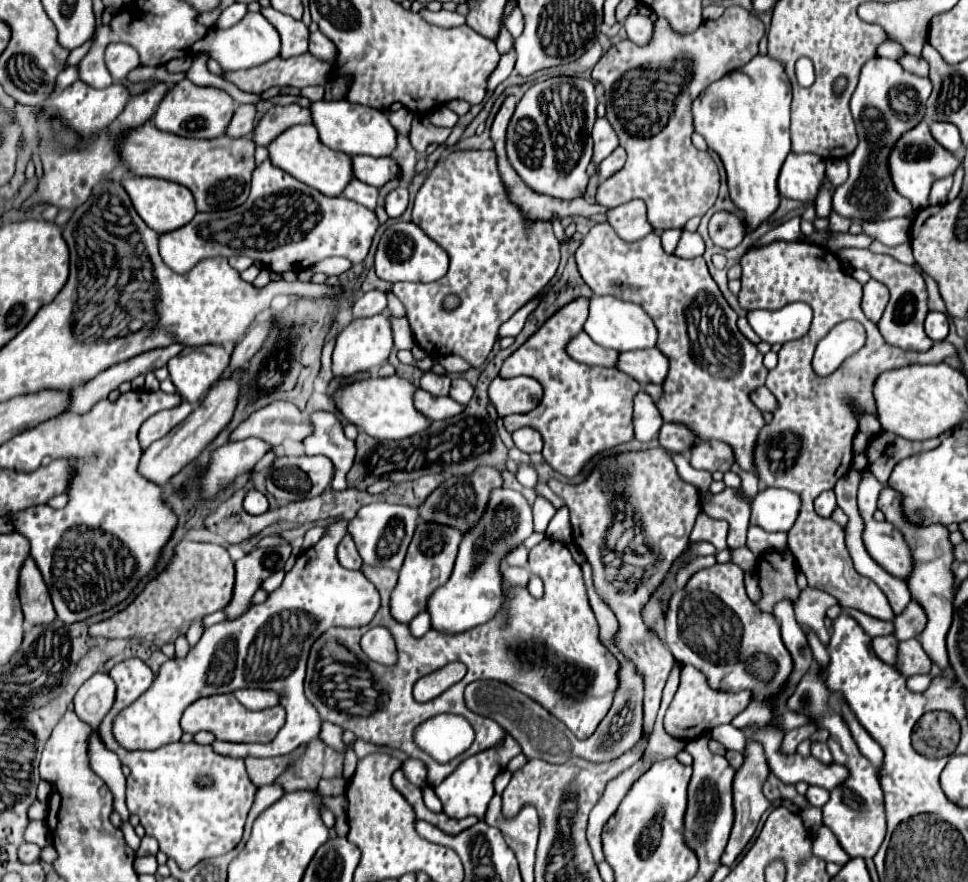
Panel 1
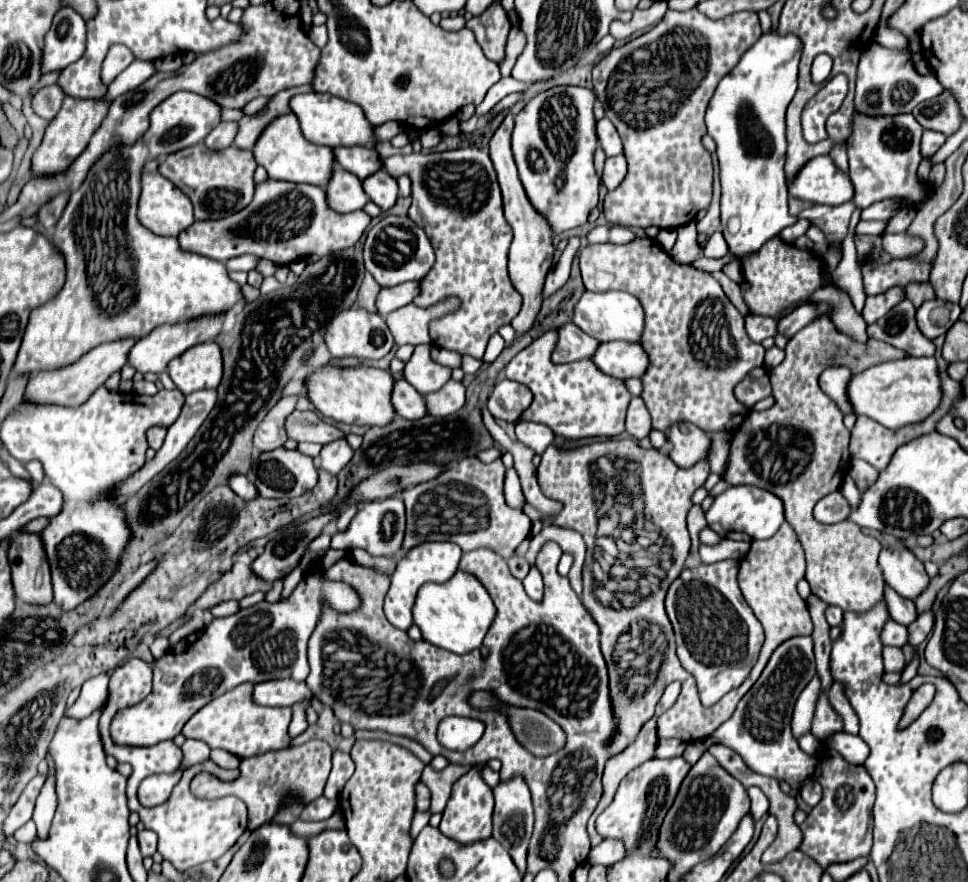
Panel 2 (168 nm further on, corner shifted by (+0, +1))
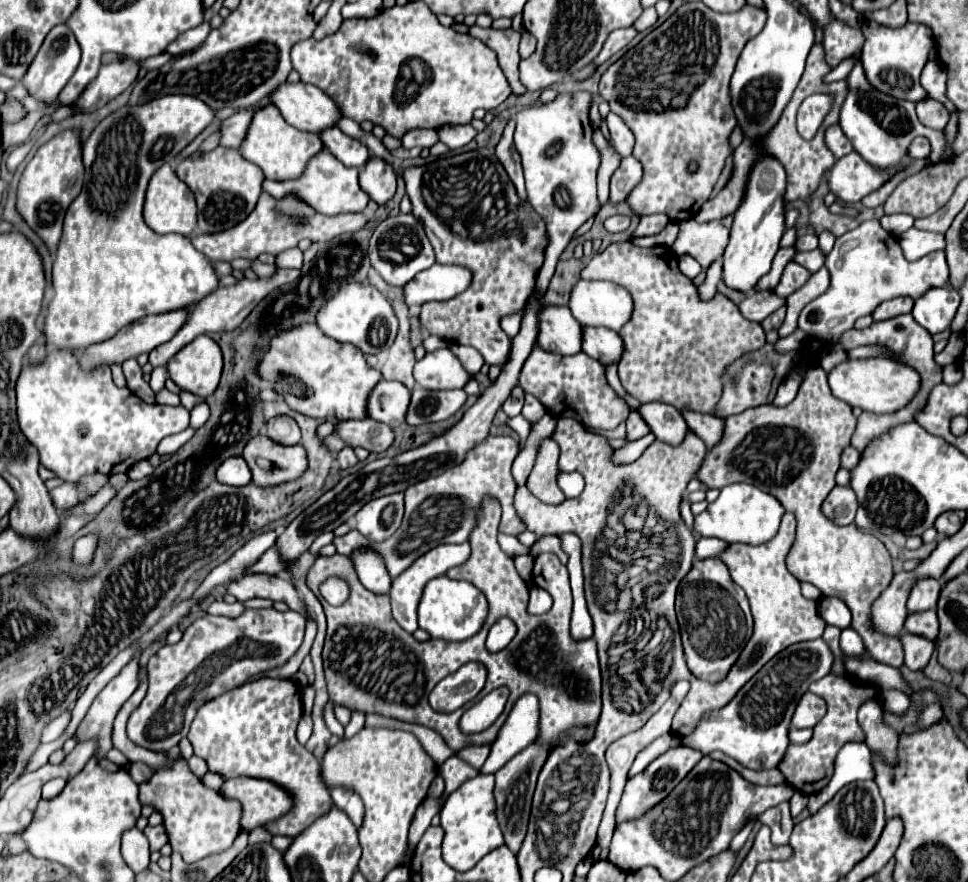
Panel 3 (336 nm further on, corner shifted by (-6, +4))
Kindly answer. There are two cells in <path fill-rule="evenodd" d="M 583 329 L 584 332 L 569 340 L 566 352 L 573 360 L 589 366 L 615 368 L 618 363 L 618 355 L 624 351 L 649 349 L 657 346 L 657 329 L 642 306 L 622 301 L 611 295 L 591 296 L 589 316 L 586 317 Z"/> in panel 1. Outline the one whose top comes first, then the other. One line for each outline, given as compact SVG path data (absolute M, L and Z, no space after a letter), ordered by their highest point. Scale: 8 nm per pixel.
M611 295L590 298L589 316L586 317L584 333L587 333L597 345L615 349L619 353L657 346L658 332L653 320L645 313L642 306L629 301L622 301Z
M579 333L569 340L566 352L573 360L585 365L598 365L599 367L615 368L618 363L619 351L597 345L587 333Z

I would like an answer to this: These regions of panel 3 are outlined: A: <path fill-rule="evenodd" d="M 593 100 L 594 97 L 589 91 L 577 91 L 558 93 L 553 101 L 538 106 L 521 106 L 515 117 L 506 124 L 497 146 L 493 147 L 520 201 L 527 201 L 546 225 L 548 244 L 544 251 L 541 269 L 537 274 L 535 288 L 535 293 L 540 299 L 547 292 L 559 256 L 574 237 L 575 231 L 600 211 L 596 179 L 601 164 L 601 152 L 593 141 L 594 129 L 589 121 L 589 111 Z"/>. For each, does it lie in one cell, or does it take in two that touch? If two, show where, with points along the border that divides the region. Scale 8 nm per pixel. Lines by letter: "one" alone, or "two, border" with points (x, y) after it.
A: two, border (514, 118), (513, 143), (520, 156), (527, 200)

